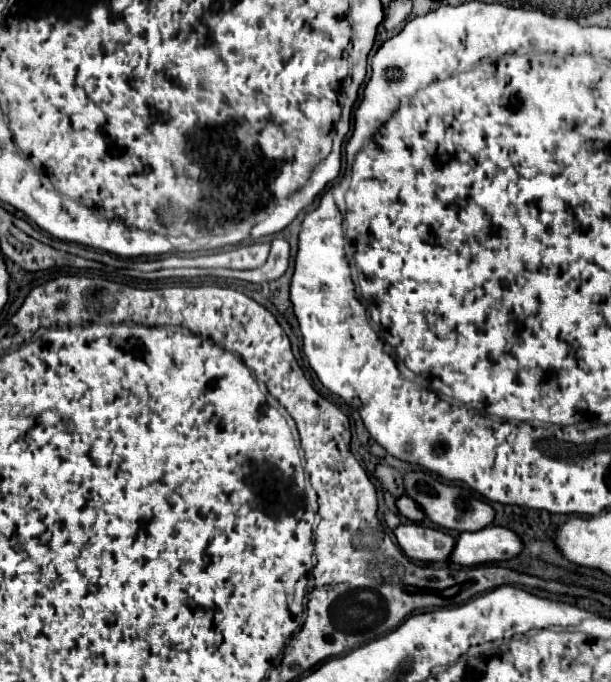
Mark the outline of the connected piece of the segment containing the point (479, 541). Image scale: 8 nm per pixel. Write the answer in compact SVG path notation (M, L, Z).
M490 525L474 533L460 533L450 561L462 567L476 567L484 563L510 561L524 549L522 539L506 527Z

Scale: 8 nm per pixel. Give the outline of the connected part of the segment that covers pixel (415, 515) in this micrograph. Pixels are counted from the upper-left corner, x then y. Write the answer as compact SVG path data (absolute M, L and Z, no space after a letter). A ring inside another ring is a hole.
M402 495L402 497L396 501L396 505L398 505L398 511L400 511L408 521L414 521L414 523L424 521L424 513L422 513L420 505L418 505L414 499L410 499L408 495Z

